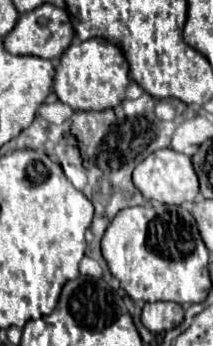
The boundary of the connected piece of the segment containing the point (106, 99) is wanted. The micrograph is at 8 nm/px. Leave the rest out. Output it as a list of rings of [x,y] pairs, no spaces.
[[[93,37],[87,41],[71,43],[65,49],[55,67],[53,91],[59,101],[69,105],[73,111],[103,111],[119,105],[119,101],[125,99],[125,89],[129,83],[129,65],[121,49],[101,37]]]

